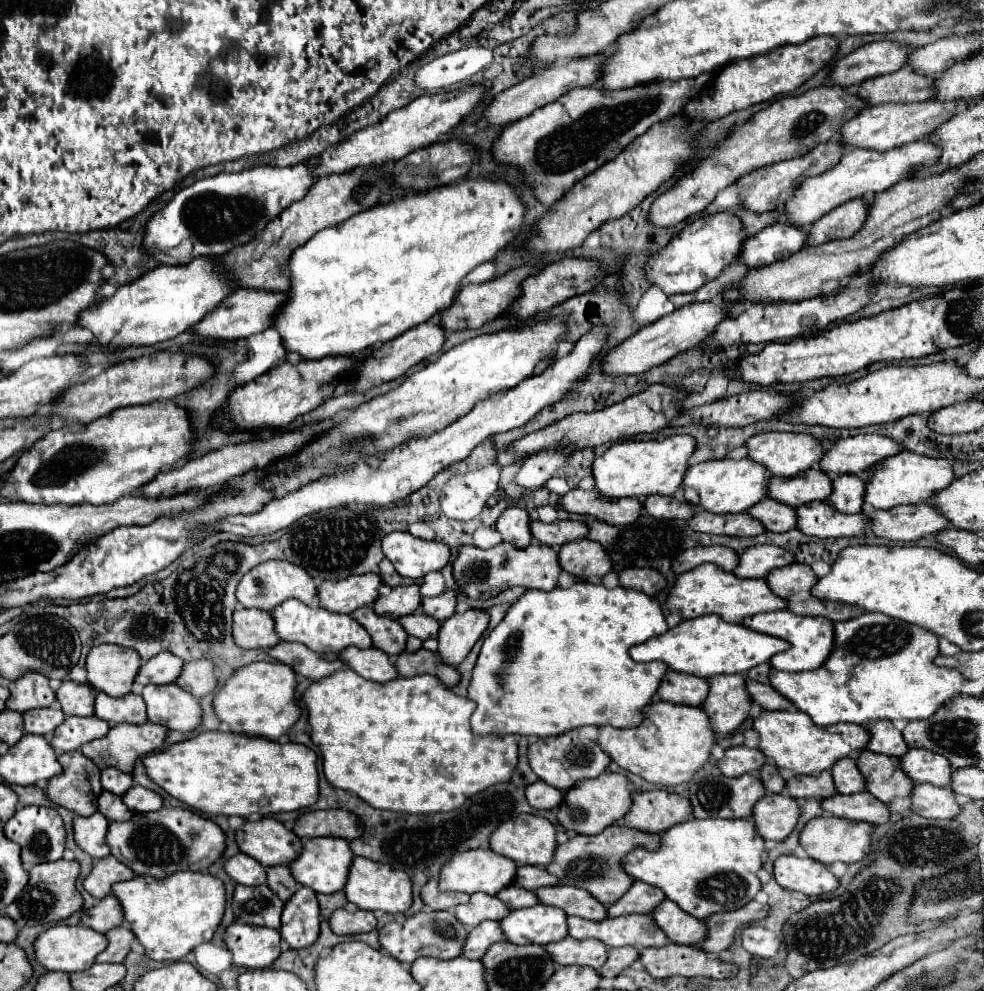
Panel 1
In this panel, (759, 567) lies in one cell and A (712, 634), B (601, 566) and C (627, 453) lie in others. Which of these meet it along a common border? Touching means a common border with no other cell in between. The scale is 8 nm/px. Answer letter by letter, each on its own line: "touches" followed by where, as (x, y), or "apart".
A: apart
B: apart
C: apart

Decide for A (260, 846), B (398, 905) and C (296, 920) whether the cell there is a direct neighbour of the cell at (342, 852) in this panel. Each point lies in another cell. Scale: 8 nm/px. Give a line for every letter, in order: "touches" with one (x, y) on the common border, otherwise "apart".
A: touches (299, 855)
B: touches (348, 873)
C: touches (310, 888)

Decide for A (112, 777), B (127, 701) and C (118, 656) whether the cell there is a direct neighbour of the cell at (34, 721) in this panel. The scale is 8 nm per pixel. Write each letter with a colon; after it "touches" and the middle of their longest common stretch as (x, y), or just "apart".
A: apart
B: apart
C: apart

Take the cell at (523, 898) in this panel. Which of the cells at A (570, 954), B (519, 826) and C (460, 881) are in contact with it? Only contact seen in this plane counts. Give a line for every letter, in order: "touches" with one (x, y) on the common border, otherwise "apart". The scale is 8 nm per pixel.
A: apart
B: apart
C: touches (504, 888)

